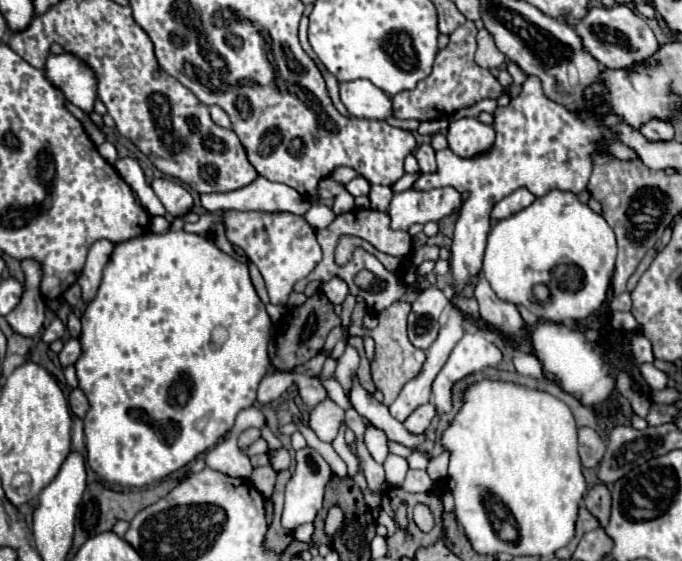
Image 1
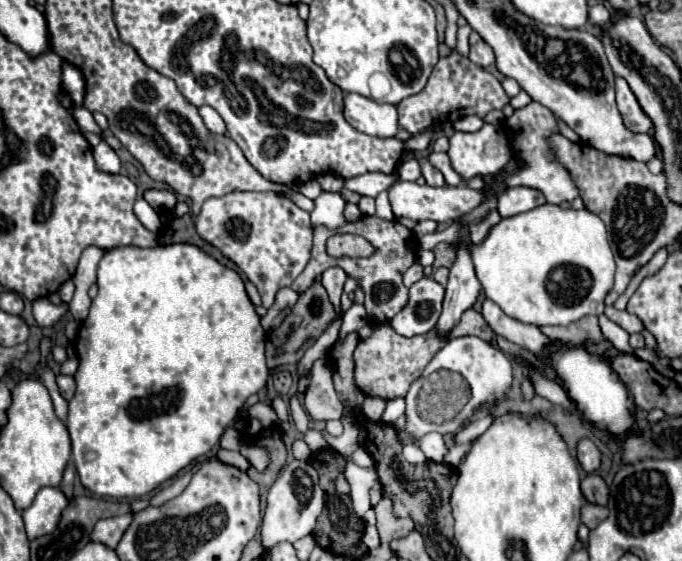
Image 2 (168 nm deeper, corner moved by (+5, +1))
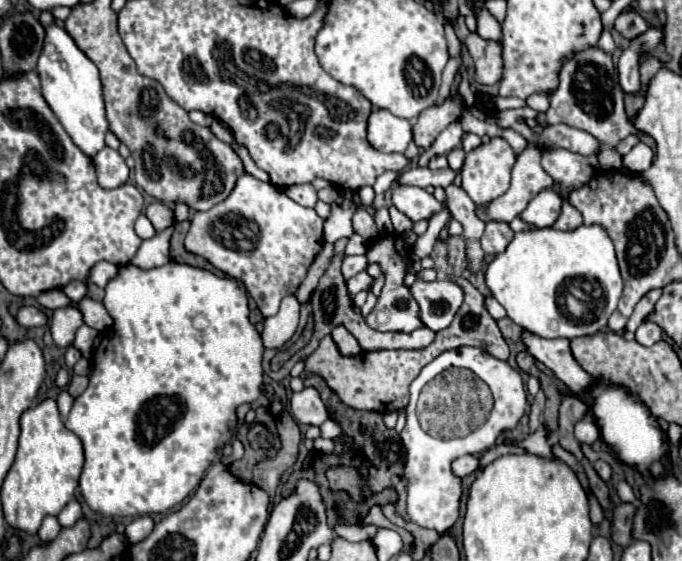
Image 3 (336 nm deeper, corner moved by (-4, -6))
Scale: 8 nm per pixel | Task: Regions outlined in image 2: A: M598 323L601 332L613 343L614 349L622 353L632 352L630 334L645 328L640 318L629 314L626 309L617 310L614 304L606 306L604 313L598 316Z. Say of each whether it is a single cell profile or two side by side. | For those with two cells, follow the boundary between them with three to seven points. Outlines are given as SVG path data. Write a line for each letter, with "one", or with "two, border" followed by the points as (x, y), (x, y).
A: two, border (603, 313), (618, 323), (629, 334)

